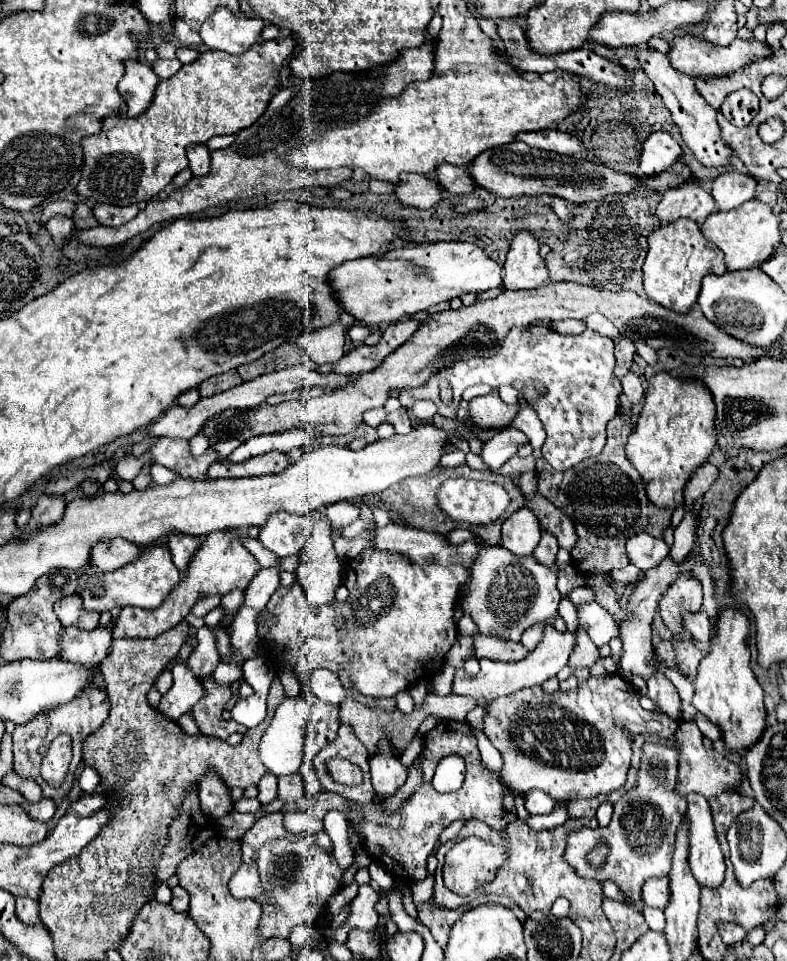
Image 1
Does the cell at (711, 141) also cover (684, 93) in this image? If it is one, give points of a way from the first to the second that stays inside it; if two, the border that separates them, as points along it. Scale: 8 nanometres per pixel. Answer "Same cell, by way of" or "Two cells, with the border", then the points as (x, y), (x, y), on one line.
Same cell, by way of (708, 136)

